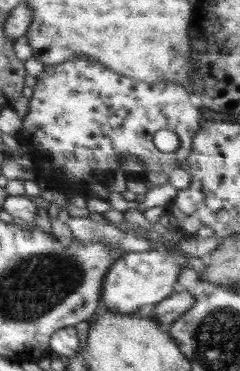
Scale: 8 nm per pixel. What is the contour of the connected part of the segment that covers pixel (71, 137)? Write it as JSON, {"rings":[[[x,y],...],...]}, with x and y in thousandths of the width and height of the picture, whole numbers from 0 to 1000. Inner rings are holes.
{"rings":[[[308,156],[254,173],[183,178],[183,189],[146,210],[150,226],[133,237],[117,310],[92,321],[92,348],[71,367],[79,388],[108,402],[154,450],[183,439],[213,442],[221,458],[213,480],[196,482],[171,466],[175,485],[221,493],[296,488],[300,499],[325,491],[325,515],[350,528],[388,509],[463,491],[475,466],[500,453],[508,412],[575,420],[608,447],[608,461],[592,466],[600,474],[583,482],[592,488],[617,466],[700,472],[725,453],[771,447],[800,375],[850,332],[829,280],[758,226],[696,218],[638,226],[588,221],[492,199],[379,156]],[[688,348],[733,358],[750,375],[742,404],[683,412],[642,394],[646,358]]]}

